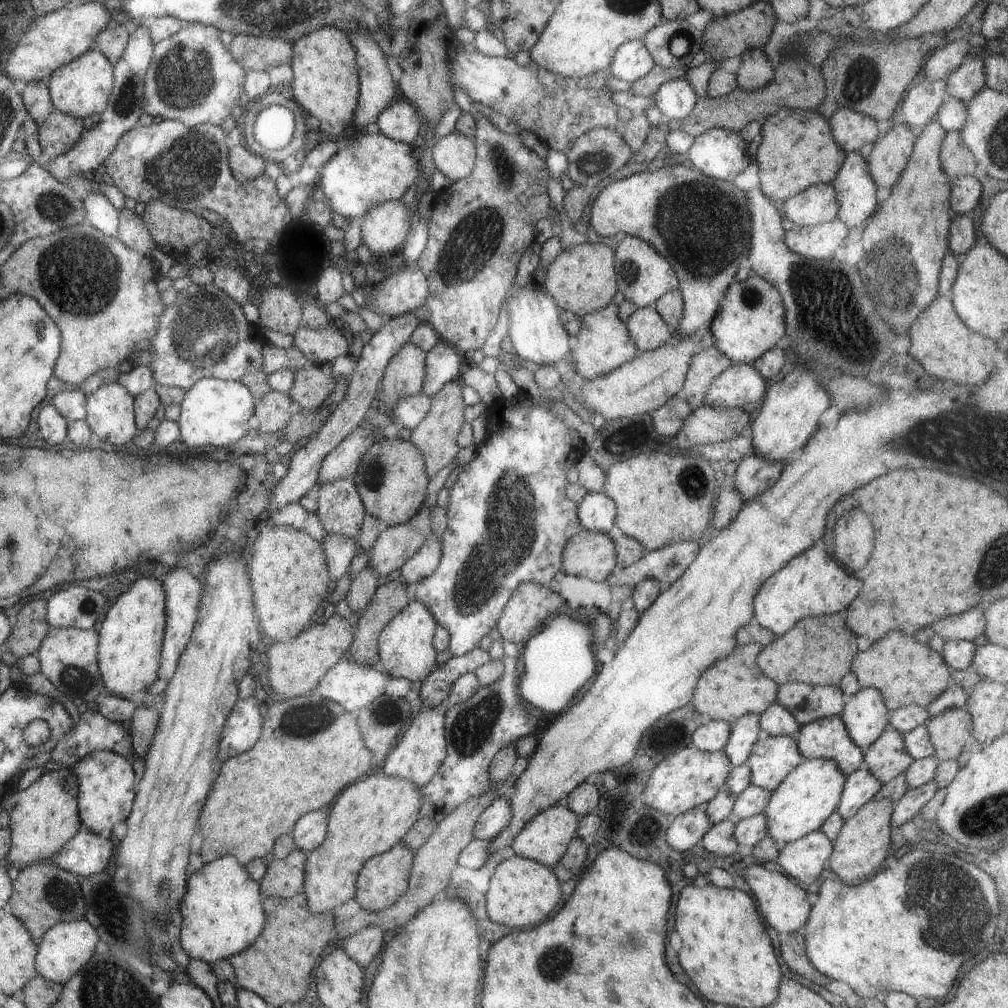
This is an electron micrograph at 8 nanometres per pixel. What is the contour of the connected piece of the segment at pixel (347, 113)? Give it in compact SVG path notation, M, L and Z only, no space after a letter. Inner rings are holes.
M326 25L299 38L293 44L292 94L302 110L324 124L322 132L330 138L339 138L350 131L359 101L356 52L344 30Z

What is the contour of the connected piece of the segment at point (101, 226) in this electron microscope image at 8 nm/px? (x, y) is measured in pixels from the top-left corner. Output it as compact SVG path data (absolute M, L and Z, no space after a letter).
M102 191L89 192L83 199L84 220L108 236L117 236L119 210Z

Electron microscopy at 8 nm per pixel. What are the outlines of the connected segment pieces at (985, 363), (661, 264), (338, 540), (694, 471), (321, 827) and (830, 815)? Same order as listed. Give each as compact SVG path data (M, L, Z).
M948 296L936 298L930 308L925 308L922 316L918 316L918 320L910 325L908 336L911 340L908 353L924 366L930 376L938 380L956 380L958 384L982 384L992 374L992 368L996 364L996 342L968 330L954 312Z
M625 235L616 246L613 257L618 290L624 294L625 300L638 308L654 305L663 294L679 286L672 265L657 250L650 248L650 244L644 244L644 240L638 237Z
M327 534L320 544L326 555L326 564L331 580L339 581L349 572L352 558L360 554L357 541L344 535Z
M645 452L617 462L605 472L602 492L616 505L615 523L623 533L653 551L680 541L697 541L708 528L719 490L711 461L702 455Z
M320 810L302 816L298 820L298 824L295 824L289 832L293 838L295 848L307 853L317 849L327 835L326 824L328 824L328 818Z
M805 759L774 789L763 810L767 818L767 834L780 849L818 829L834 841L845 823L845 818L837 812L837 806L846 779L833 760Z

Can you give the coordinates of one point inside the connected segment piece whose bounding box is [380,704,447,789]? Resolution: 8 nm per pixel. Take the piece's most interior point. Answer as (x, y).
(418, 755)

